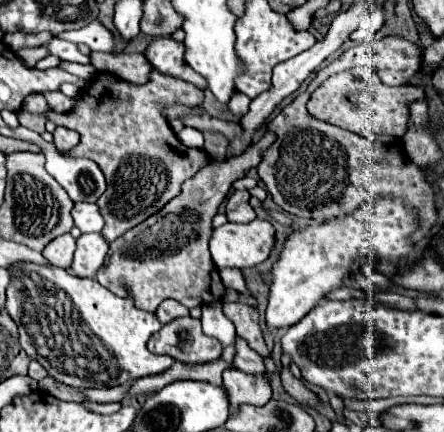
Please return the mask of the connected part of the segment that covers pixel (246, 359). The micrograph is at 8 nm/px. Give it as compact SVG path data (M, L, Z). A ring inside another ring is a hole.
M239 337L235 341L235 345L237 345L237 355L235 355L237 369L241 369L243 373L249 373L249 375L267 375L269 377L269 373L265 369L265 363L263 363L259 353L249 349L249 345Z

